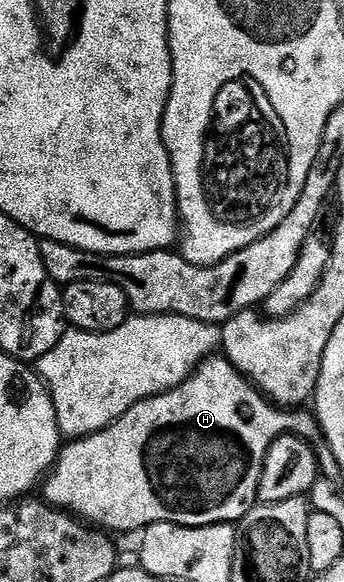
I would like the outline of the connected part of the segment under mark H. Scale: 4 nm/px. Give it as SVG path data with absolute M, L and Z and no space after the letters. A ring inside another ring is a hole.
M211 355L195 369L194 374L184 383L180 383L167 393L158 393L155 397L144 399L136 403L119 421L112 422L107 429L100 430L87 437L80 437L63 444L58 450L58 457L54 460L53 468L44 478L46 494L44 500L47 505L53 505L55 509L64 509L67 513L73 513L75 517L97 527L103 531L118 533L130 533L133 529L145 530L148 525L156 523L172 523L173 525L187 525L188 527L204 527L205 525L228 525L242 520L242 516L258 501L258 483L262 474L264 459L268 453L268 447L277 437L283 435L301 435L311 443L323 440L322 430L318 427L315 414L307 411L291 411L286 407L279 407L273 401L262 396L254 383L236 372L234 364L227 361L225 356Z

